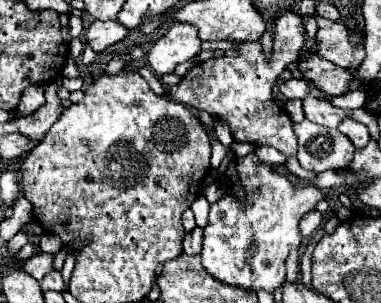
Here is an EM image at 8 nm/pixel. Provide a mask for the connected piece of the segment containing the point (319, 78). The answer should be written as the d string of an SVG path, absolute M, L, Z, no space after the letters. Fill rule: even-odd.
M310 55L306 63L298 63L298 69L304 73L308 81L312 81L322 91L330 93L332 97L340 97L350 91L352 75L348 69L342 69L318 55Z

